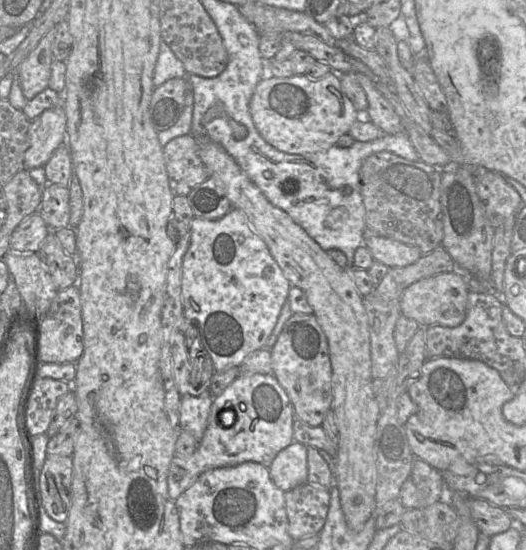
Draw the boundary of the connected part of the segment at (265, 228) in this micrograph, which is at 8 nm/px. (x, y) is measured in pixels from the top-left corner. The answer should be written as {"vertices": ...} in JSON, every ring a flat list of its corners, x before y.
{"vertices":[[206,139,198,141,199,155,209,176,214,178,216,183,224,189,232,207,244,213,249,225,265,242,270,254,291,286,298,287,303,291,313,309,313,315,327,338,332,367,331,411,339,432,334,485,339,490,340,504,348,527,353,531,360,531,376,508,377,468,374,445,377,421,380,416,380,409,372,390,370,334,363,296,360,295,351,278,351,269,343,269,338,266,300,225,285,211,274,206,221,145]]}

